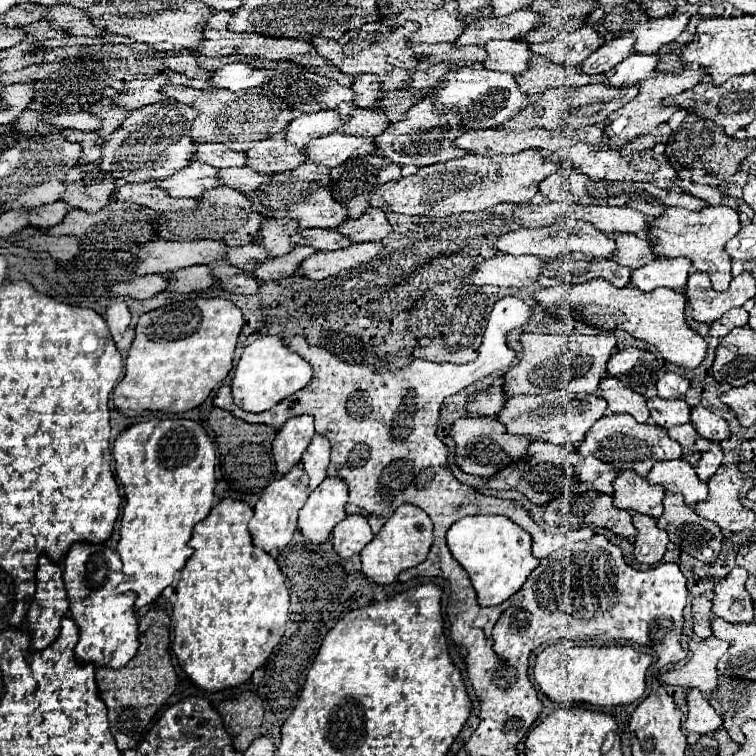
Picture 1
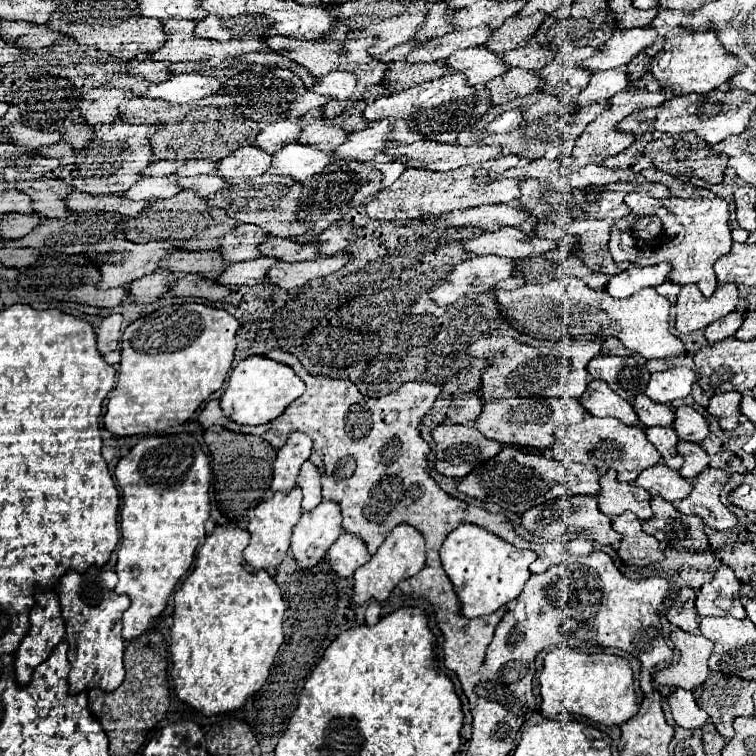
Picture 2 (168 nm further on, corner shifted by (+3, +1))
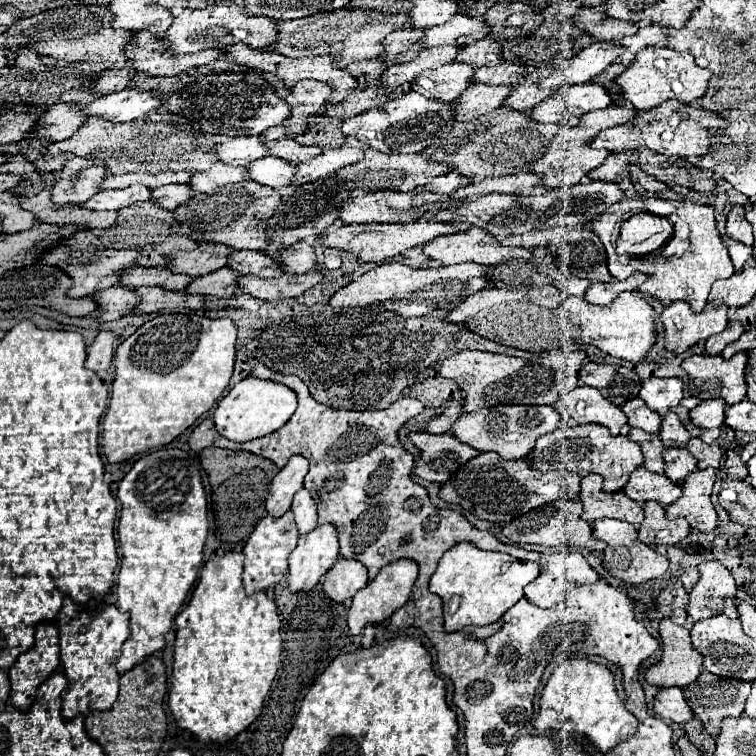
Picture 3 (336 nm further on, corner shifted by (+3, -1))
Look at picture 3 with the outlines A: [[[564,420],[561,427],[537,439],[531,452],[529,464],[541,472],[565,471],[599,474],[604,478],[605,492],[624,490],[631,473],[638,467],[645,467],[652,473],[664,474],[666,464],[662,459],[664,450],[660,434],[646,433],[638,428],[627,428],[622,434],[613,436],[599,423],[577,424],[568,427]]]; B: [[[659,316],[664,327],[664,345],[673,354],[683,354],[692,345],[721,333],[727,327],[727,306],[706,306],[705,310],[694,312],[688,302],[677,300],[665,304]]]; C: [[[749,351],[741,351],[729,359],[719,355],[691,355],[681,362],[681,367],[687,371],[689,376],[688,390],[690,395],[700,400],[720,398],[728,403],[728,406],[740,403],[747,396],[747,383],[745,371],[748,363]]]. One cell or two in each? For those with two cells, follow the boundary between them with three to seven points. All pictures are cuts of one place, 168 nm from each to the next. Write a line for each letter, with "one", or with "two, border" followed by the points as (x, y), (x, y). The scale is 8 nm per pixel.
A: two, border (625, 432), (640, 447), (644, 458), (641, 463), (642, 466)
B: one
C: one

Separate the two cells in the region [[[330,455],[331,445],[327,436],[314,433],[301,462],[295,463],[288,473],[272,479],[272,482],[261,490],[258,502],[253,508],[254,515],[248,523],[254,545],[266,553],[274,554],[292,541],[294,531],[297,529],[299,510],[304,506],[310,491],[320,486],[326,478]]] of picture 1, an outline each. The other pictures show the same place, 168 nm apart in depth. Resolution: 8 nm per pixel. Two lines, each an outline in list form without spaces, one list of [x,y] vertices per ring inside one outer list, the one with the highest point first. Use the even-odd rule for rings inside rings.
[[[314,433],[301,458],[304,469],[308,473],[310,491],[320,486],[326,478],[330,455],[331,445],[327,436]]]
[[[302,462],[295,463],[288,473],[272,479],[272,482],[261,490],[258,502],[253,508],[254,515],[248,523],[253,544],[270,554],[284,549],[292,541],[297,529],[299,510],[304,506],[309,494],[309,477]]]

